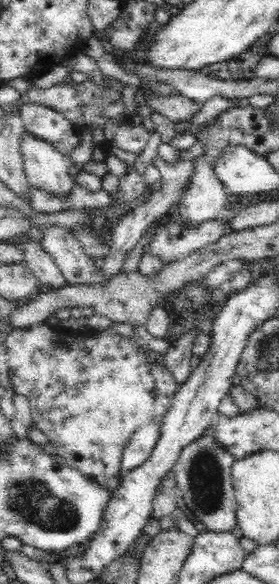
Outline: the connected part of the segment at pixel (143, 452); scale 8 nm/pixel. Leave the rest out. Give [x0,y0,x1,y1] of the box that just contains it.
[120,419,160,478]

